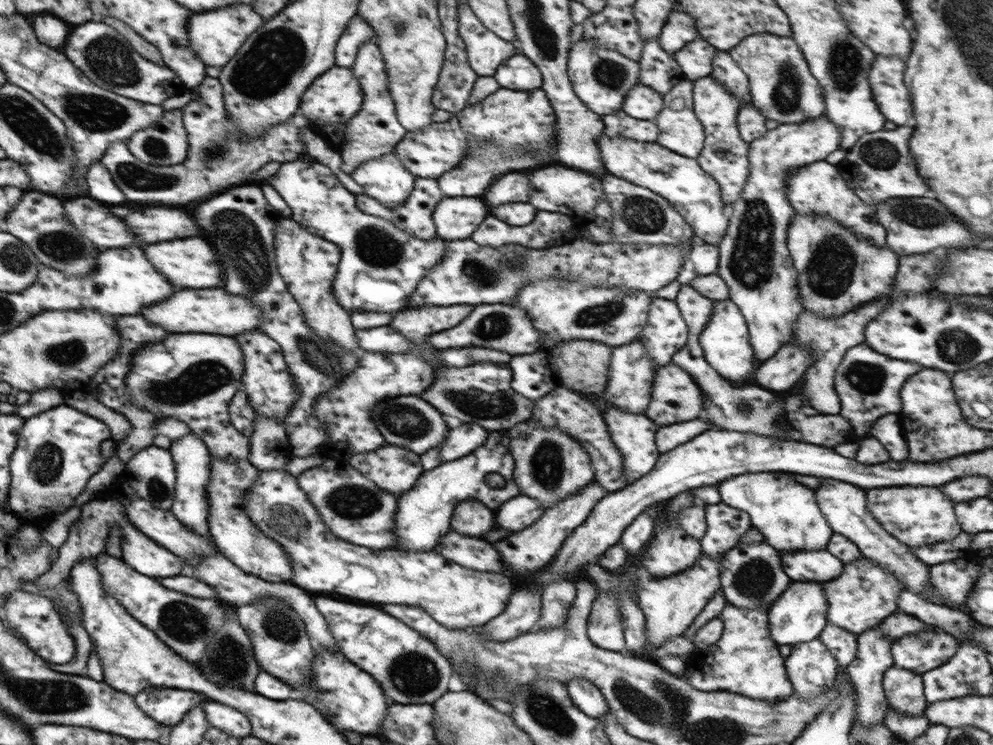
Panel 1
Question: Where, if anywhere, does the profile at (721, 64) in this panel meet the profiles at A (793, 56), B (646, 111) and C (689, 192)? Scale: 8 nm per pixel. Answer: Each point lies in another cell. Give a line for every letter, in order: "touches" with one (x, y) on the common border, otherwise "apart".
A: touches (743, 73)
B: apart
C: apart

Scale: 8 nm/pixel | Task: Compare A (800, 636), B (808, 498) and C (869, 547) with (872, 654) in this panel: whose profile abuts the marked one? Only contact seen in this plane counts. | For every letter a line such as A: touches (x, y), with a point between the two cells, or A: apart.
A: apart
B: apart
C: apart

